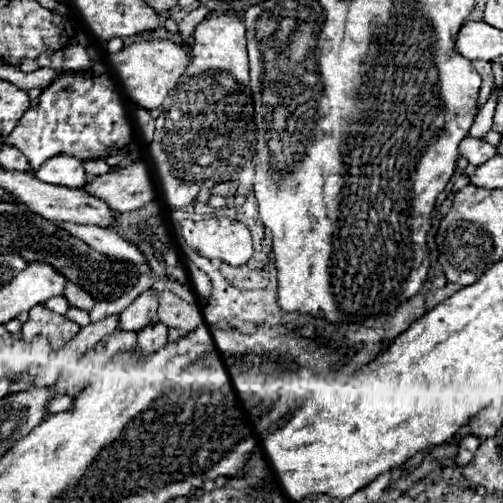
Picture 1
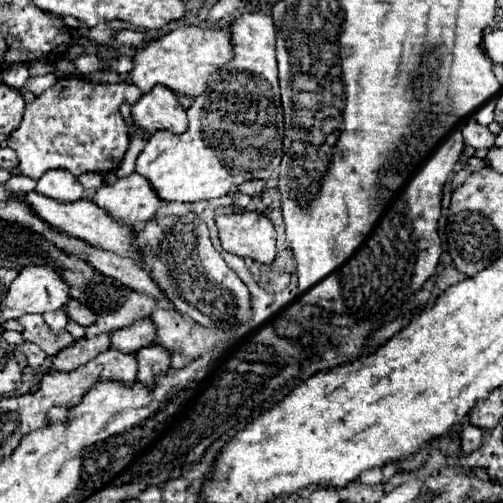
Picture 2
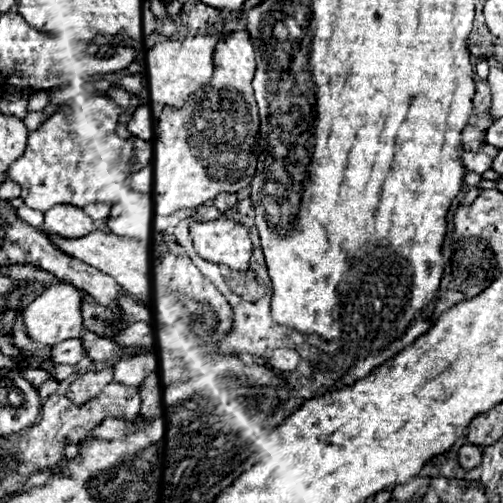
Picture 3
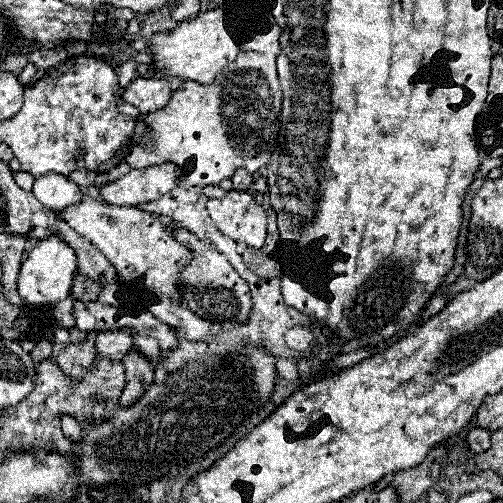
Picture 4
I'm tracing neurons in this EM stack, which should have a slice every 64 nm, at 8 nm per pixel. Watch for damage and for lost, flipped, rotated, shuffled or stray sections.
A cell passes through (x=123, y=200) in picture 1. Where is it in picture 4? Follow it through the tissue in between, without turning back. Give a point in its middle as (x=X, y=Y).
(x=136, y=188)

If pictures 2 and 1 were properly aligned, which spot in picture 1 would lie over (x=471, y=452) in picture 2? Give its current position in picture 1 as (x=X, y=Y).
(x=470, y=462)

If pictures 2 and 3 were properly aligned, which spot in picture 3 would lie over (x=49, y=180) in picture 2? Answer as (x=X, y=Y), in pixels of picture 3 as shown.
(x=57, y=212)

